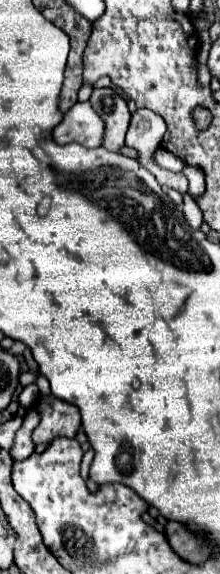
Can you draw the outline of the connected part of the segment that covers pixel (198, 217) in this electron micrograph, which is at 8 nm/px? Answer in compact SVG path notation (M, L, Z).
M183 194L183 214L185 214L187 222L191 224L191 228L197 230L197 228L201 226L201 222L203 222L203 214L201 214L199 206L191 200L189 194Z

